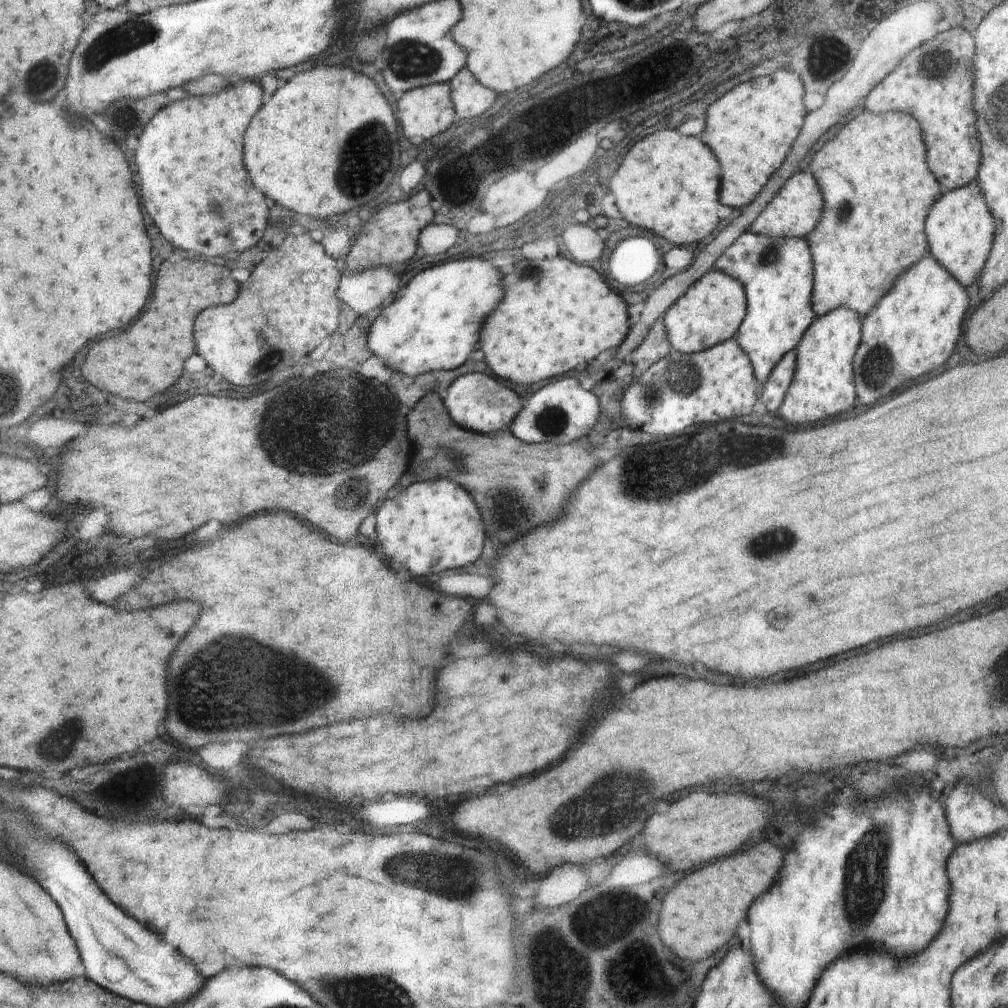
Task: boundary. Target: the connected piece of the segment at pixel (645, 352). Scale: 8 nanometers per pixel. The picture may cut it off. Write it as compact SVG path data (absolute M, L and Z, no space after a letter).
M660 317L650 329L648 336L637 346L630 356L633 364L631 379L637 379L650 366L664 358L673 348L668 340L664 318Z

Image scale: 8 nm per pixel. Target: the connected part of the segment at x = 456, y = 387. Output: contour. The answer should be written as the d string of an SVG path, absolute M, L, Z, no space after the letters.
M484 373L459 376L446 392L442 393L442 400L447 408L449 421L482 434L495 434L499 430L509 428L523 407L521 398L514 390Z

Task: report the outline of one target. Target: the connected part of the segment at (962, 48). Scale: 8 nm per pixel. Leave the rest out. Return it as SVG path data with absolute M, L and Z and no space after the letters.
M963 28L942 30L934 37L912 50L902 64L897 66L884 80L881 80L866 96L866 110L871 113L908 112L918 120L924 144L927 148L928 166L943 190L951 191L966 186L976 180L980 166L982 149L976 124L976 114L972 108L974 96L974 40Z

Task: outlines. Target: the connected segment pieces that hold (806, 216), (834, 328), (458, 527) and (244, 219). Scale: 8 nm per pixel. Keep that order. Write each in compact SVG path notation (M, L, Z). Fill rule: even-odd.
M796 170L783 185L779 194L754 219L749 226L749 231L772 238L798 237L804 239L819 223L823 208L823 196L814 175L810 170Z
M838 307L814 319L796 351L797 367L786 391L779 414L792 426L816 424L822 418L838 416L854 406L853 358L861 341L861 318L857 312Z
M453 480L411 484L379 506L376 530L382 552L416 576L468 566L482 554L486 532L479 508L472 495Z
M234 79L216 94L188 95L169 101L149 118L138 138L140 146L134 154L134 162L140 176L144 208L162 236L182 252L200 253L200 256L208 256L208 260L216 260L216 256L235 258L254 246L267 229L271 204L252 186L242 160L244 132L263 105L262 96L264 92L258 81Z

